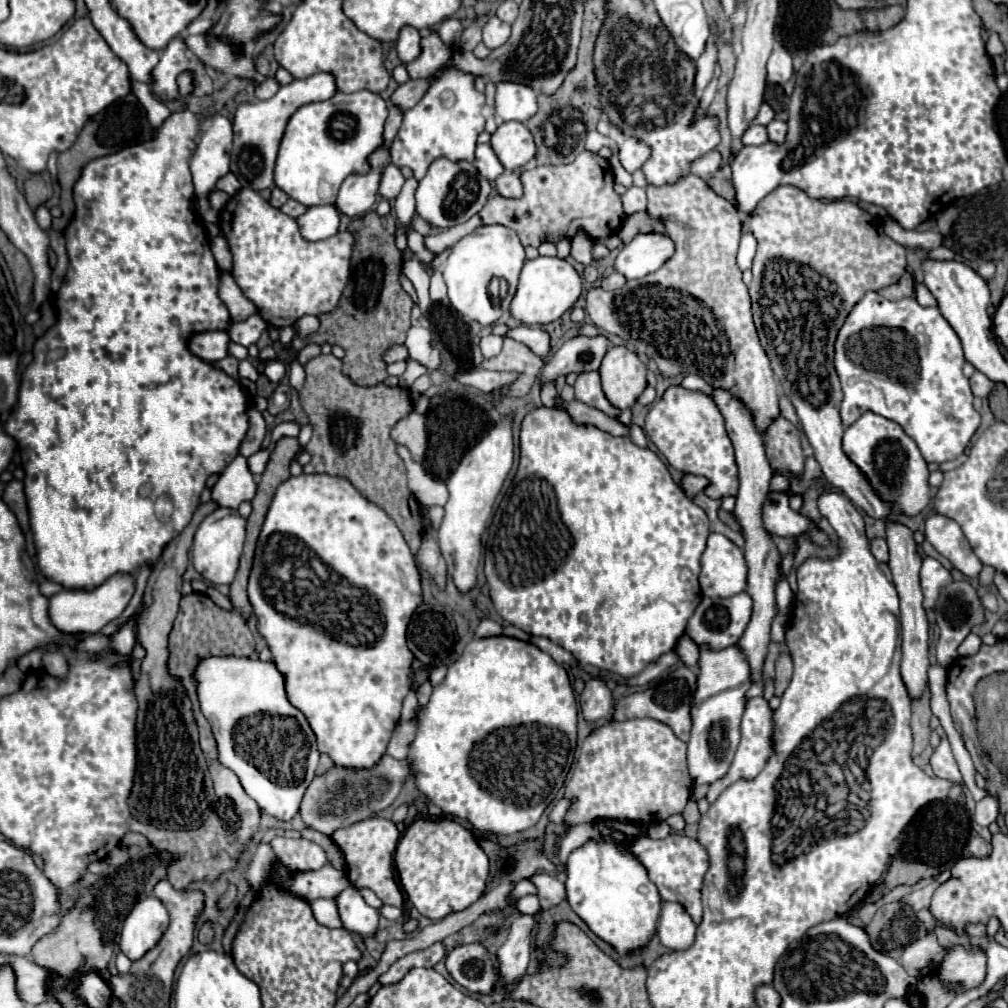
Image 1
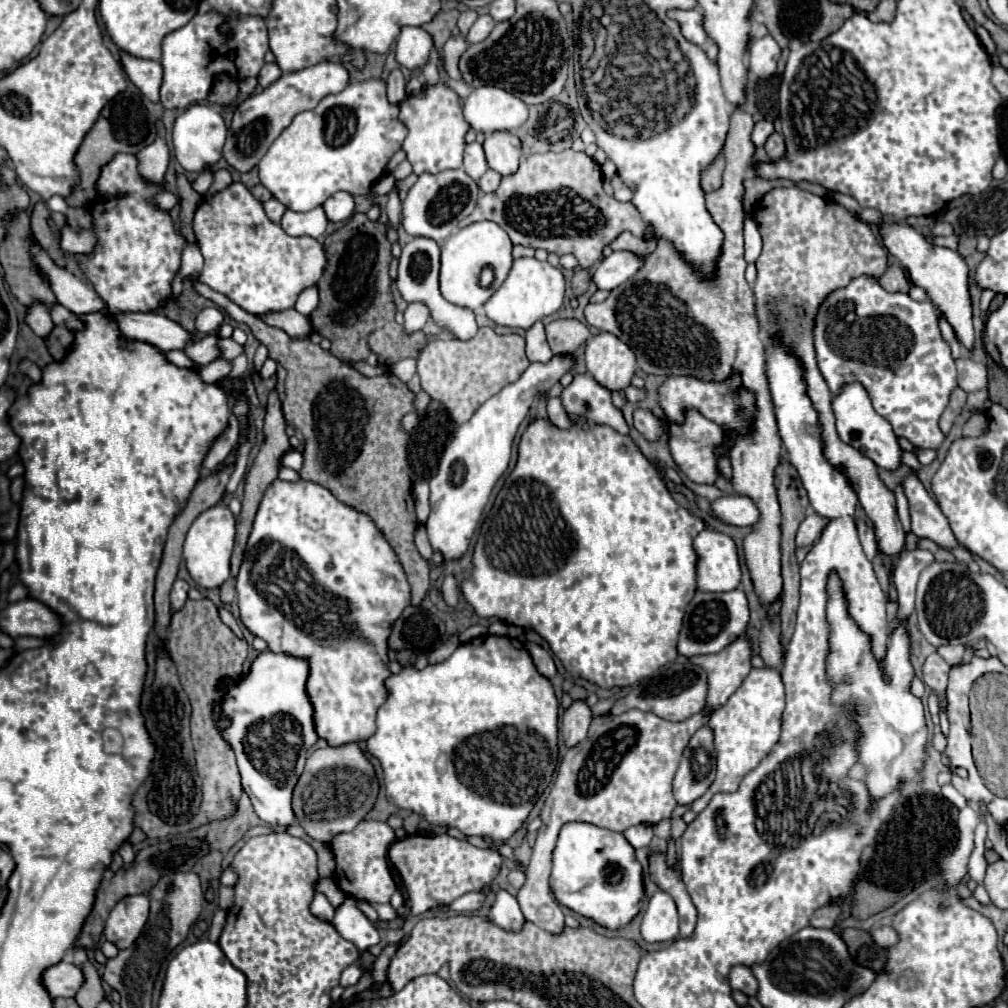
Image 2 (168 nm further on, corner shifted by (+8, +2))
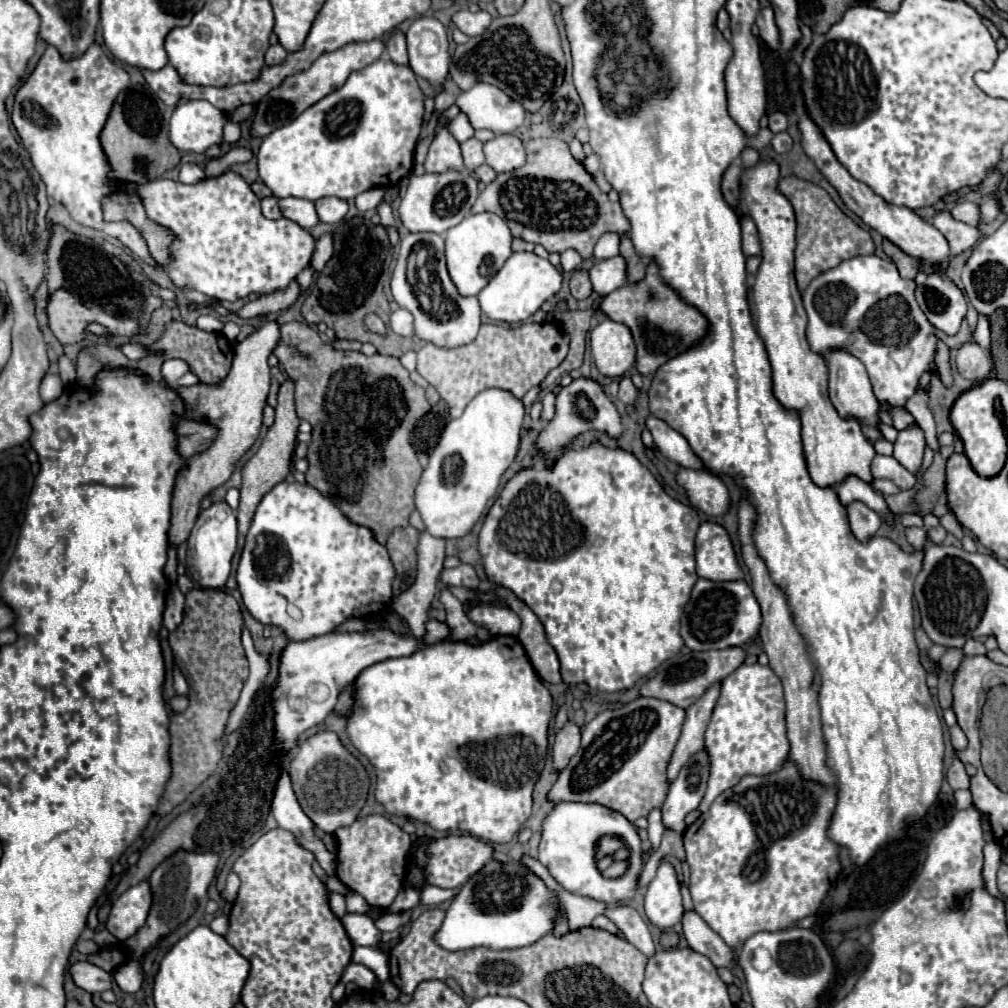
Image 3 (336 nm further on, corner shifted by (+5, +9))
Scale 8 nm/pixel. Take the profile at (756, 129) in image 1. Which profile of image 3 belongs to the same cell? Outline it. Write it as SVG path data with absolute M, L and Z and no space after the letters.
M783 112L769 114L769 128L771 128L771 132L783 132L783 130L787 130L787 116Z

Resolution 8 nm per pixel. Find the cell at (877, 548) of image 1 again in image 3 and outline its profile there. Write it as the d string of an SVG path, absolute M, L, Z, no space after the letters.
M863 502L847 504L847 514L849 514L851 530L861 542L869 540L881 526L881 518L871 508L867 508Z

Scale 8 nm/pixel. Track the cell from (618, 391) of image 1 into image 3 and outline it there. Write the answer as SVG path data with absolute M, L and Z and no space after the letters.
M605 318L591 330L591 354L601 374L621 378L635 364L635 342L625 324Z

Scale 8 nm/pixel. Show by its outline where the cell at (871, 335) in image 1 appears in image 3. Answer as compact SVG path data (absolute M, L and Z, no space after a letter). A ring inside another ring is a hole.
M875 254L853 256L843 260L839 266L821 272L811 280L803 292L803 306L809 316L807 340L813 352L825 354L829 348L845 348L849 354L857 356L869 374L873 392L879 402L889 402L893 406L905 406L905 400L915 394L915 384L923 372L935 370L935 328L929 324L915 300L915 282L899 276L897 266L891 260L883 260ZM887 320L899 320L893 332L887 332Z

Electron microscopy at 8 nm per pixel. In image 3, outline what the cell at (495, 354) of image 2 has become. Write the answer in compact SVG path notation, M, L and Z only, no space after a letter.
M545 320L541 324L527 322L515 328L501 324L483 324L477 338L461 348L437 348L425 344L417 352L417 372L439 392L447 402L451 418L461 416L465 406L487 388L509 390L515 398L523 398L533 386L557 368L569 350L569 334L557 322Z

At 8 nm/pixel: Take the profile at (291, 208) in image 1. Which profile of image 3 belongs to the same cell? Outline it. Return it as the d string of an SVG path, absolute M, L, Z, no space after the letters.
M275 196L263 198L261 200L261 210L263 210L263 216L265 218L281 218L281 210L277 206L277 198Z

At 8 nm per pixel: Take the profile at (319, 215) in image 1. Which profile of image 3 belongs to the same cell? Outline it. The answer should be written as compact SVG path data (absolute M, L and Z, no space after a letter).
M289 196L289 198L281 198L277 204L279 204L279 210L283 212L285 218L297 222L303 228L311 228L311 226L315 226L319 222L315 206L309 200Z

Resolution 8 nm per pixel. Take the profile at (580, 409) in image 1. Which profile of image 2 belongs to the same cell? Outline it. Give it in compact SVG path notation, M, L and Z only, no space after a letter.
M550 397L548 399L548 419L558 427L558 429L570 429L572 425L576 425L576 421L572 421L566 413L566 409L560 403L560 397Z

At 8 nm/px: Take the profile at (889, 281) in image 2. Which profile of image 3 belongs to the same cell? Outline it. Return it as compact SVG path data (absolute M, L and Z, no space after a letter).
M883 240L883 250L885 250L885 254L895 262L897 270L901 272L901 276L905 276L905 278L915 278L919 266L921 266L921 260L919 260L919 258L913 258L913 256L909 256L909 254L905 254L901 248L897 248L897 246L895 246L893 242L889 242L889 240Z

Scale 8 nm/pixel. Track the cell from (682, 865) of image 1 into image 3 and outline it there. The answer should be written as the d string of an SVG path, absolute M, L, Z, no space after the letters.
M685 912L683 934L689 946L695 952L707 956L715 966L731 968L737 962L735 956L731 954L731 948L701 920L701 916L697 916L697 912Z

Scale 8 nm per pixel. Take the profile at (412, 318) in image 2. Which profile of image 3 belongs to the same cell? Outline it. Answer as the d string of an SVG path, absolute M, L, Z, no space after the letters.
M395 310L391 314L389 326L399 336L413 336L413 316L409 316L409 312L405 310Z

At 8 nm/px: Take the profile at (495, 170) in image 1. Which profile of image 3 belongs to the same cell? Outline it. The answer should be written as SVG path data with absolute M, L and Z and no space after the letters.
M475 138L467 140L461 144L461 152L463 152L463 162L465 162L465 168L469 172L473 172L477 166L481 166L485 162L485 154L483 154L483 144Z

